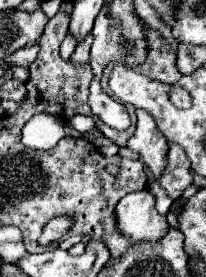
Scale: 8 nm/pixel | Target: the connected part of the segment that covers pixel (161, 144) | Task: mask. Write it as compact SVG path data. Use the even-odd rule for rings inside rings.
M137 110L137 130L127 140L127 148L137 152L147 168L153 172L155 178L161 176L165 166L165 154L167 154L167 140L159 136L159 130L155 128L155 120L147 116L147 112Z

